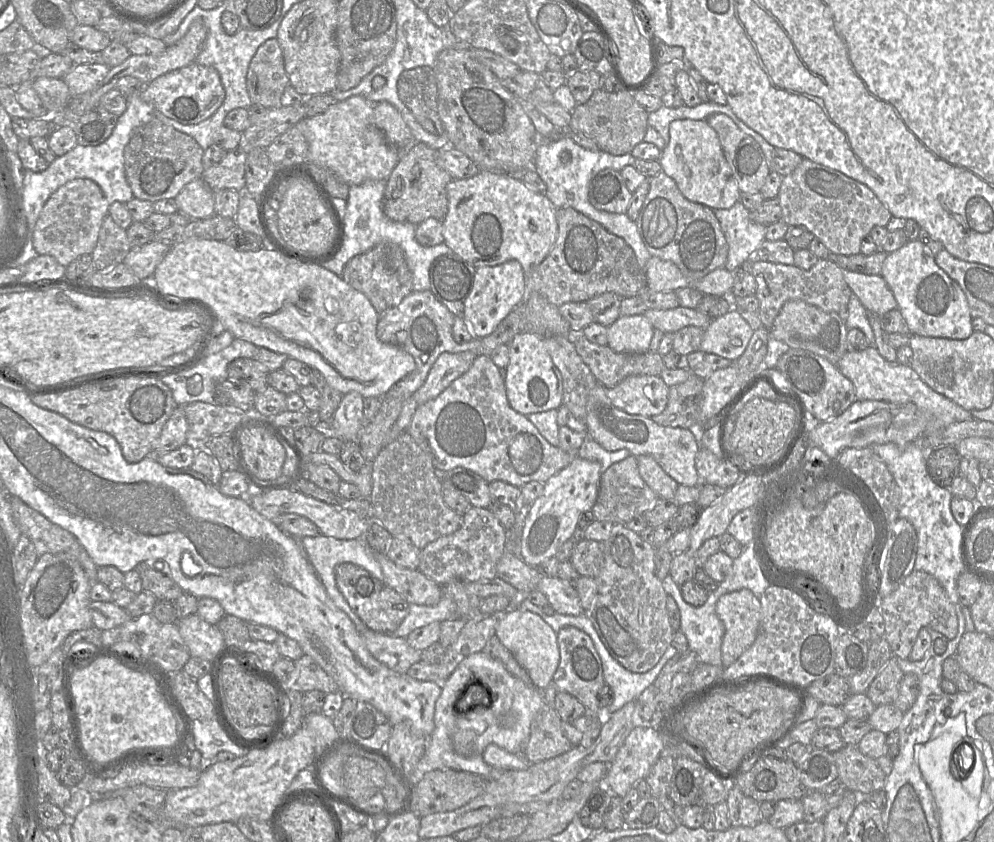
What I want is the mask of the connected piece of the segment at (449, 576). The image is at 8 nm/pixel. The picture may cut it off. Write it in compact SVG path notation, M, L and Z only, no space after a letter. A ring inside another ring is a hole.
M471 506L463 514L463 524L457 531L430 542L421 550L418 570L441 587L454 580L490 580L497 577L497 564L507 551L507 541L507 530L488 508Z

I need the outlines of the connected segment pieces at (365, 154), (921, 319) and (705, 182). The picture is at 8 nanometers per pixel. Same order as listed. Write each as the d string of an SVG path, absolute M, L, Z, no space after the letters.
M361 95L338 101L314 117L305 117L295 126L308 143L307 163L328 168L336 173L349 186L360 185L367 180L388 180L392 170L401 158L401 152L392 146L372 117L374 103Z
M920 240L908 241L901 248L888 253L883 262L881 276L891 289L911 334L962 340L974 332L965 293L936 264L935 255Z
M679 119L670 124L670 138L661 151L661 172L672 178L689 201L712 210L729 209L740 201L740 190L724 156L716 131L705 120Z

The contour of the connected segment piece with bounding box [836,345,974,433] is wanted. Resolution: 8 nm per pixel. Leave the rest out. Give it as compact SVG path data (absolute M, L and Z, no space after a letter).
M874 345L862 351L847 351L836 364L854 385L856 400L879 400L895 404L913 403L926 418L926 433L941 431L955 422L974 419L972 413L945 396L935 392L910 365L885 360Z

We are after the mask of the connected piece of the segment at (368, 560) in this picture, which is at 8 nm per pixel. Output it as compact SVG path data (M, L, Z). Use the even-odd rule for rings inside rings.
M319 534L315 537L304 537L301 539L301 541L305 554L310 564L314 568L316 574L318 575L319 579L323 583L329 597L333 600L333 602L339 609L344 611L349 616L349 618L355 624L357 630L359 632L363 632L368 627L351 609L348 602L346 601L342 593L339 591L335 579L335 568L341 563L353 563L364 568L365 570L373 574L375 577L377 577L379 580L384 581L383 572L376 558L375 552L369 547L364 538L357 538L353 540L340 540Z

